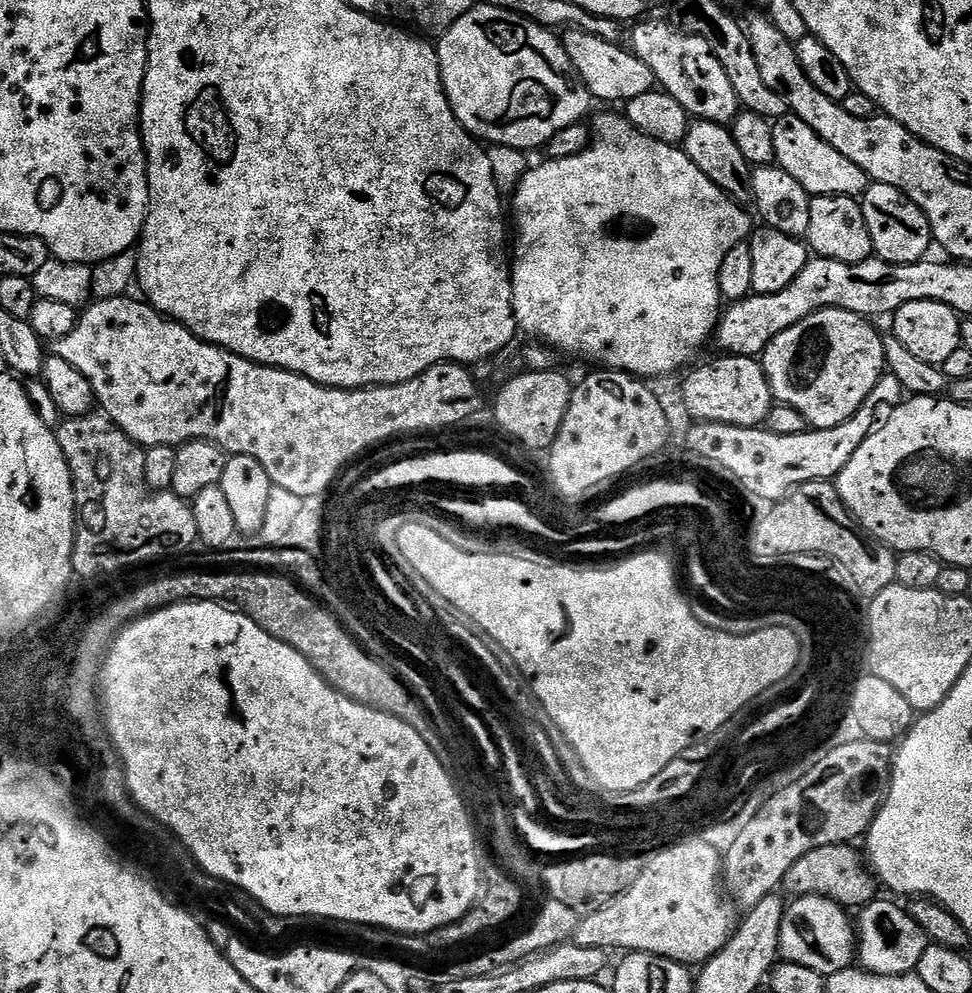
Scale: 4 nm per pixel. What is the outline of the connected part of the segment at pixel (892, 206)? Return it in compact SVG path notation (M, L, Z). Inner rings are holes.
M872 182L859 201L862 218L866 218L866 230L870 230L875 259L891 264L913 264L929 255L928 247L934 244L930 222L922 209L902 194L902 190Z

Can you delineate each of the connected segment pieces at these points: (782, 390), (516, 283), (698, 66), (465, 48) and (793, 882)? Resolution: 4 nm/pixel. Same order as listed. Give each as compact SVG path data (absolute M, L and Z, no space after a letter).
M827 308L812 312L802 322L790 326L790 330L782 330L770 342L770 346L762 354L764 373L768 385L772 387L772 395L777 401L802 414L813 429L833 428L846 422L866 402L870 390L878 383L886 372L884 358L884 336L876 333L871 319L854 314L841 308Z
M623 115L600 116L596 120L596 132L591 137L586 150L561 160L545 159L544 164L529 167L517 185L510 200L510 208L517 212L516 236L514 232L514 259L512 270L512 305L516 315L516 326L533 341L549 349L561 348L568 356L581 356L593 360L593 365L608 370L626 372L630 376L649 378L668 378L679 368L687 369L692 359L704 348L707 340L713 339L717 324L722 315L722 297L718 290L718 269L722 258L734 250L734 246L745 243L753 231L754 223L743 212L741 205L733 200L694 166L691 158L684 153L683 147L652 140L642 134Z
M652 18L641 19L633 32L631 29L630 48L639 60L650 66L653 81L663 91L669 92L686 109L689 117L731 125L742 105L734 94L734 86L730 86L730 78L726 78L726 70L722 70L722 62L718 62L718 58L712 53L710 42L706 42L706 38L701 36L681 32L671 23L663 24L660 20L648 19Z
M477 3L439 37L435 50L446 98L458 122L477 141L488 140L489 145L501 144L521 150L543 149L558 130L581 123L583 116L594 107L592 95L570 62L563 39L553 29L543 28L510 10Z
M831 844L818 846L818 850L810 850L810 854L802 854L790 870L786 870L783 891L789 892L789 897L824 896L835 904L840 904L845 910L859 910L877 899L878 881L866 867L865 861L855 852L852 844Z

